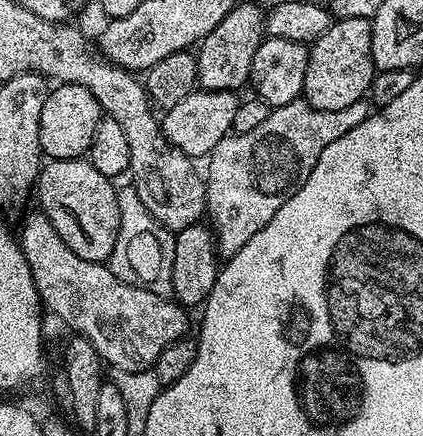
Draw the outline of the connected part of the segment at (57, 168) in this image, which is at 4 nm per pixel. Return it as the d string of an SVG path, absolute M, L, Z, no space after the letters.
M75 157L61 161L49 160L36 178L34 197L40 200L39 212L54 223L54 231L62 235L62 243L78 255L78 259L107 262L114 251L120 230L118 189L113 178L102 175L88 160Z

